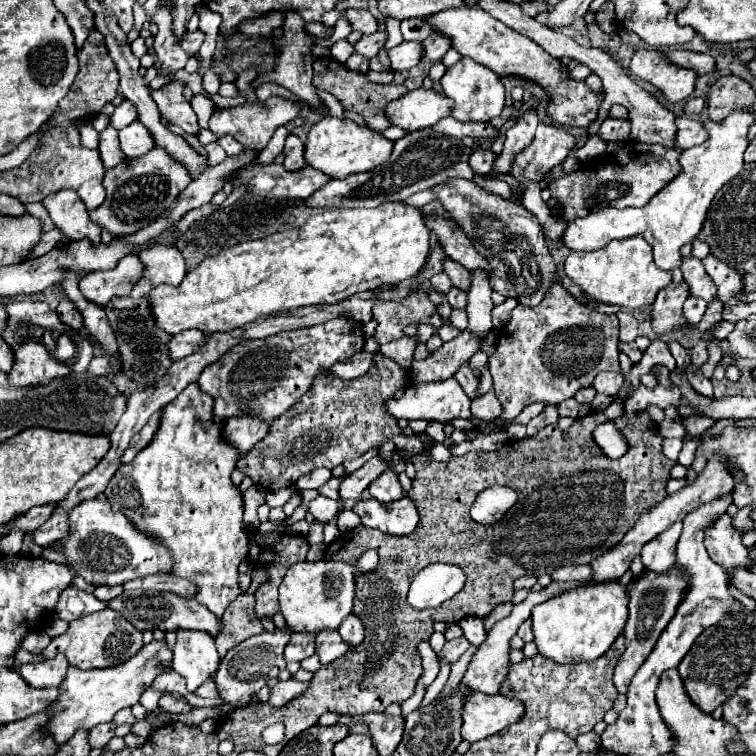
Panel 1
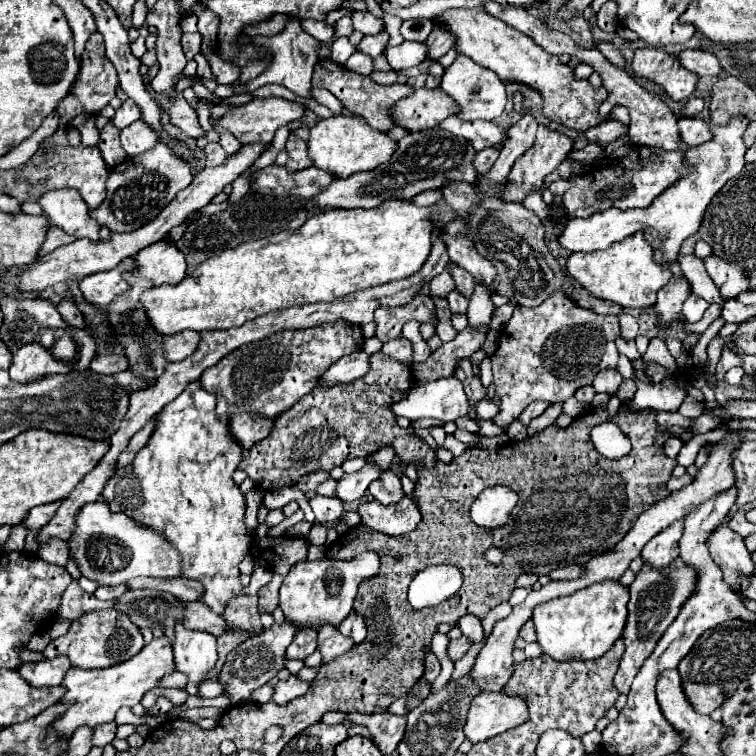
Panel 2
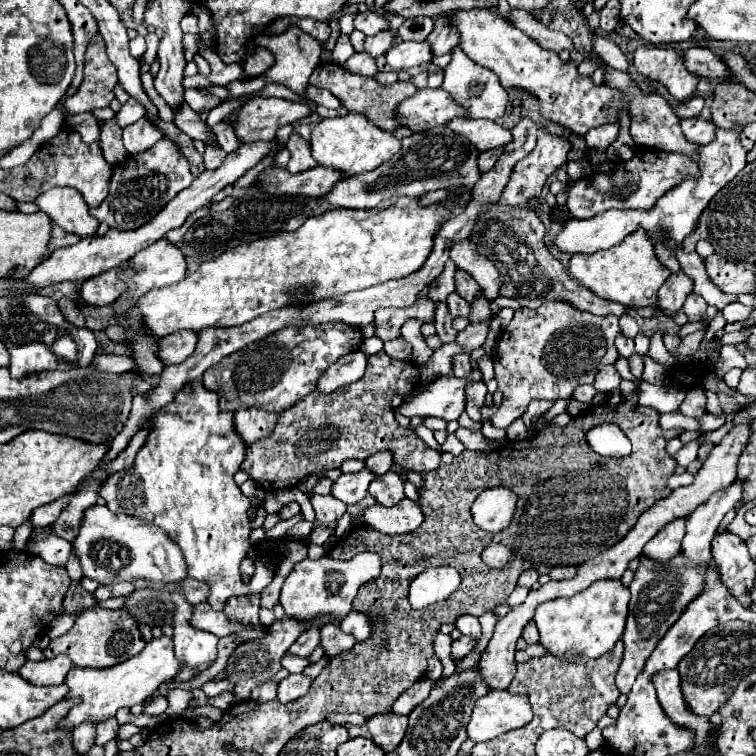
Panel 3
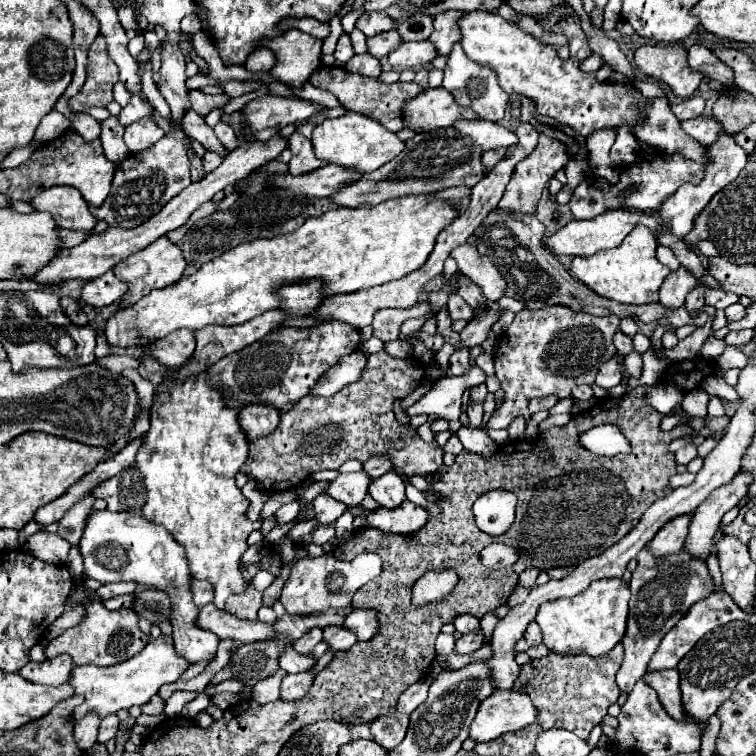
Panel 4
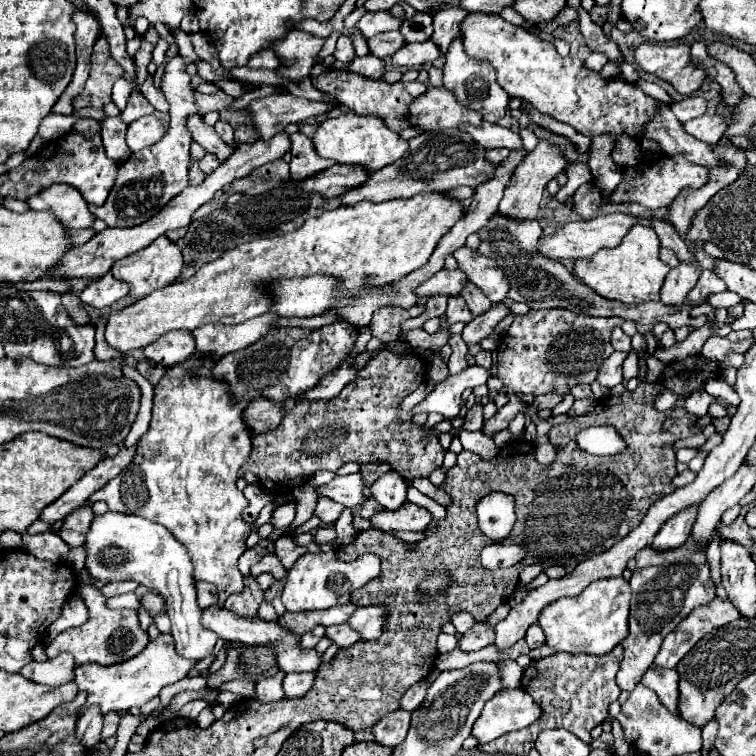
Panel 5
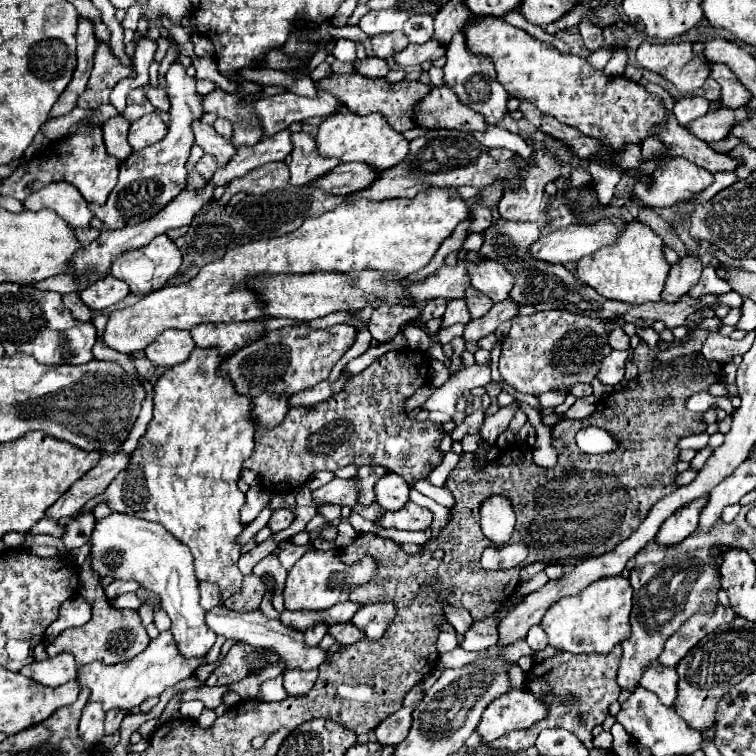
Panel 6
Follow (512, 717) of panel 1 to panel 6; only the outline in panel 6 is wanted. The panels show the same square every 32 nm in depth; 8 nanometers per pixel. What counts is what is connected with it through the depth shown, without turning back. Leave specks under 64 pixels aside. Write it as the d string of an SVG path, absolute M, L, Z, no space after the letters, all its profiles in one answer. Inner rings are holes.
M520 688L496 698L484 710L476 732L482 734L484 744L490 744L508 732L530 728L544 716L548 716L546 704Z

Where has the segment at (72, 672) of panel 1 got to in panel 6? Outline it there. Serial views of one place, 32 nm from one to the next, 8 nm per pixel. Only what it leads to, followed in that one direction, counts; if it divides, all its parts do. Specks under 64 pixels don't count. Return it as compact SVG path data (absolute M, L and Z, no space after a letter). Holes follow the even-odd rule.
M160 632L156 640L150 642L150 646L140 652L140 656L134 656L132 660L126 660L124 664L86 664L78 668L78 682L80 686L86 686L92 690L90 702L104 702L104 712L112 708L126 708L132 710L140 706L146 698L160 696L166 688L176 686L178 682L192 678L194 670L204 664L204 658L186 658L180 656L172 632Z

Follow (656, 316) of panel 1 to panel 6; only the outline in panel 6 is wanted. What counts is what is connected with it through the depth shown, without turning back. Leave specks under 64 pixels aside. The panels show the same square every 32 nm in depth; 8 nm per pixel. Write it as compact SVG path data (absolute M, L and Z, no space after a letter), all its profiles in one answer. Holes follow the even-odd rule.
M688 252L684 258L680 258L668 274L666 280L666 288L662 292L662 300L664 302L676 302L680 300L680 296L684 296L700 278L702 274L702 262L696 254Z

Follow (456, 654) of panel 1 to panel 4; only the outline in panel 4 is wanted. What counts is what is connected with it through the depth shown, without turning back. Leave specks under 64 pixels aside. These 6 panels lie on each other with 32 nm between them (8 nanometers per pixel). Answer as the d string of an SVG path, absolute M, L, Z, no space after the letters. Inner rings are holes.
M480 628L480 632L464 634L464 636L456 642L456 648L454 648L454 650L460 652L460 654L468 654L468 652L474 652L474 650L482 648L486 642L488 642L488 638L484 636L484 632L482 632L482 628Z

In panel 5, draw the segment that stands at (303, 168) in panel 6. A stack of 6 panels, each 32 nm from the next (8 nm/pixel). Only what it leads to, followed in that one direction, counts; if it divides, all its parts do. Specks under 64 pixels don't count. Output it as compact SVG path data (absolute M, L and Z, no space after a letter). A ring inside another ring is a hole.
M296 132L290 136L292 142L292 162L290 162L290 178L292 182L302 182L306 178L312 178L324 170L328 170L332 164L336 164L336 160L324 160L320 156L316 156L316 148L314 142L302 134Z

